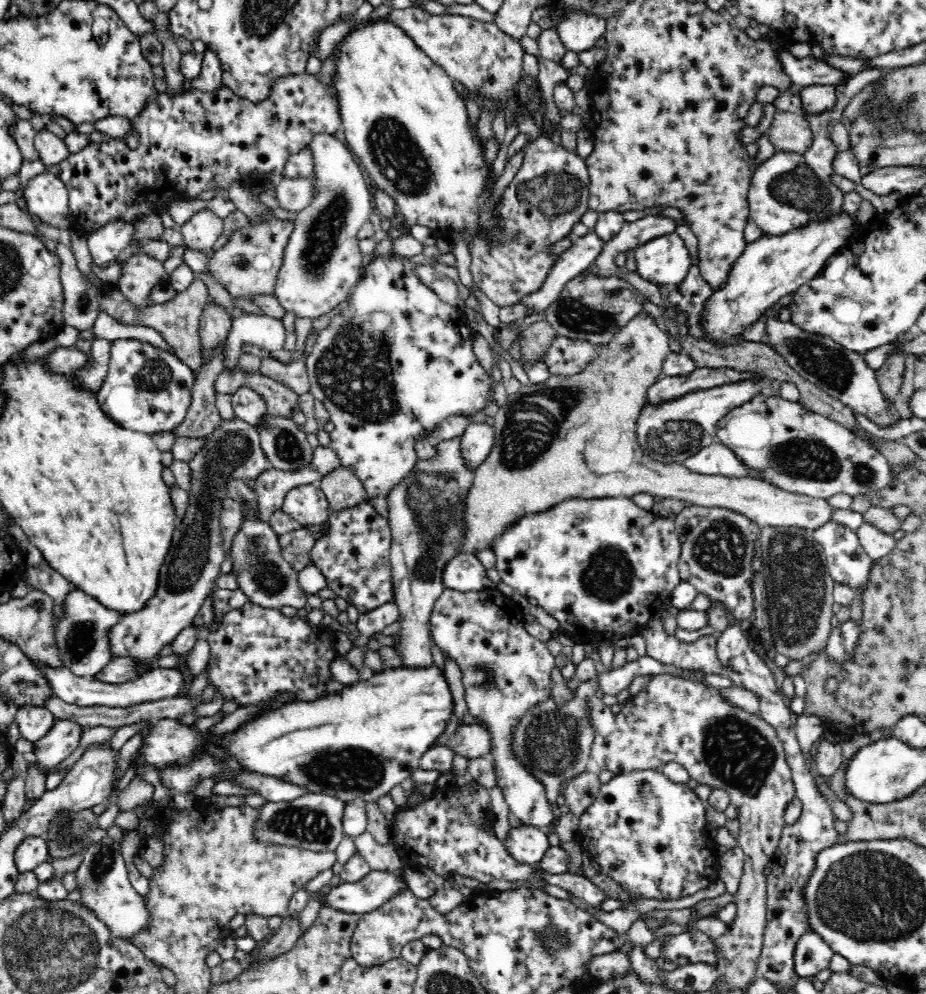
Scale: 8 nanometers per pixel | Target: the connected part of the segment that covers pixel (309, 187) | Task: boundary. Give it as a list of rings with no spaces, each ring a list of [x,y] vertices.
[[[280,178],[275,182],[274,197],[279,207],[288,212],[298,212],[311,201],[315,193],[315,180],[308,178]]]

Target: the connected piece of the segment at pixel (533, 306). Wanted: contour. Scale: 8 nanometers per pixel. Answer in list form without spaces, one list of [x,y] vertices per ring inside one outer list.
[[[588,232],[582,237],[570,234],[570,237],[572,246],[559,252],[559,257],[552,268],[549,268],[542,286],[536,292],[523,296],[521,303],[526,305],[527,316],[540,314],[547,309],[548,305],[557,299],[565,282],[587,270],[605,246],[604,240],[594,232]]]

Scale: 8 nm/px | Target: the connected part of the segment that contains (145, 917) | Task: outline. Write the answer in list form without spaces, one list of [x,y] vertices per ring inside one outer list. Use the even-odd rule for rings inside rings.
[[[106,836],[86,847],[82,856],[84,859],[75,870],[77,886],[83,890],[79,902],[94,911],[96,917],[111,929],[115,938],[130,942],[134,936],[144,932],[144,928],[148,928],[151,916],[145,905],[145,897],[136,893],[128,881],[128,870],[120,853],[120,843]]]

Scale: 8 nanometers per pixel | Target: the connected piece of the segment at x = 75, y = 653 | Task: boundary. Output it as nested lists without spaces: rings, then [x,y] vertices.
[[[72,590],[63,602],[64,617],[54,615],[55,644],[61,661],[76,676],[93,678],[113,659],[108,630],[120,620],[119,612],[108,610],[103,604],[80,590]]]

